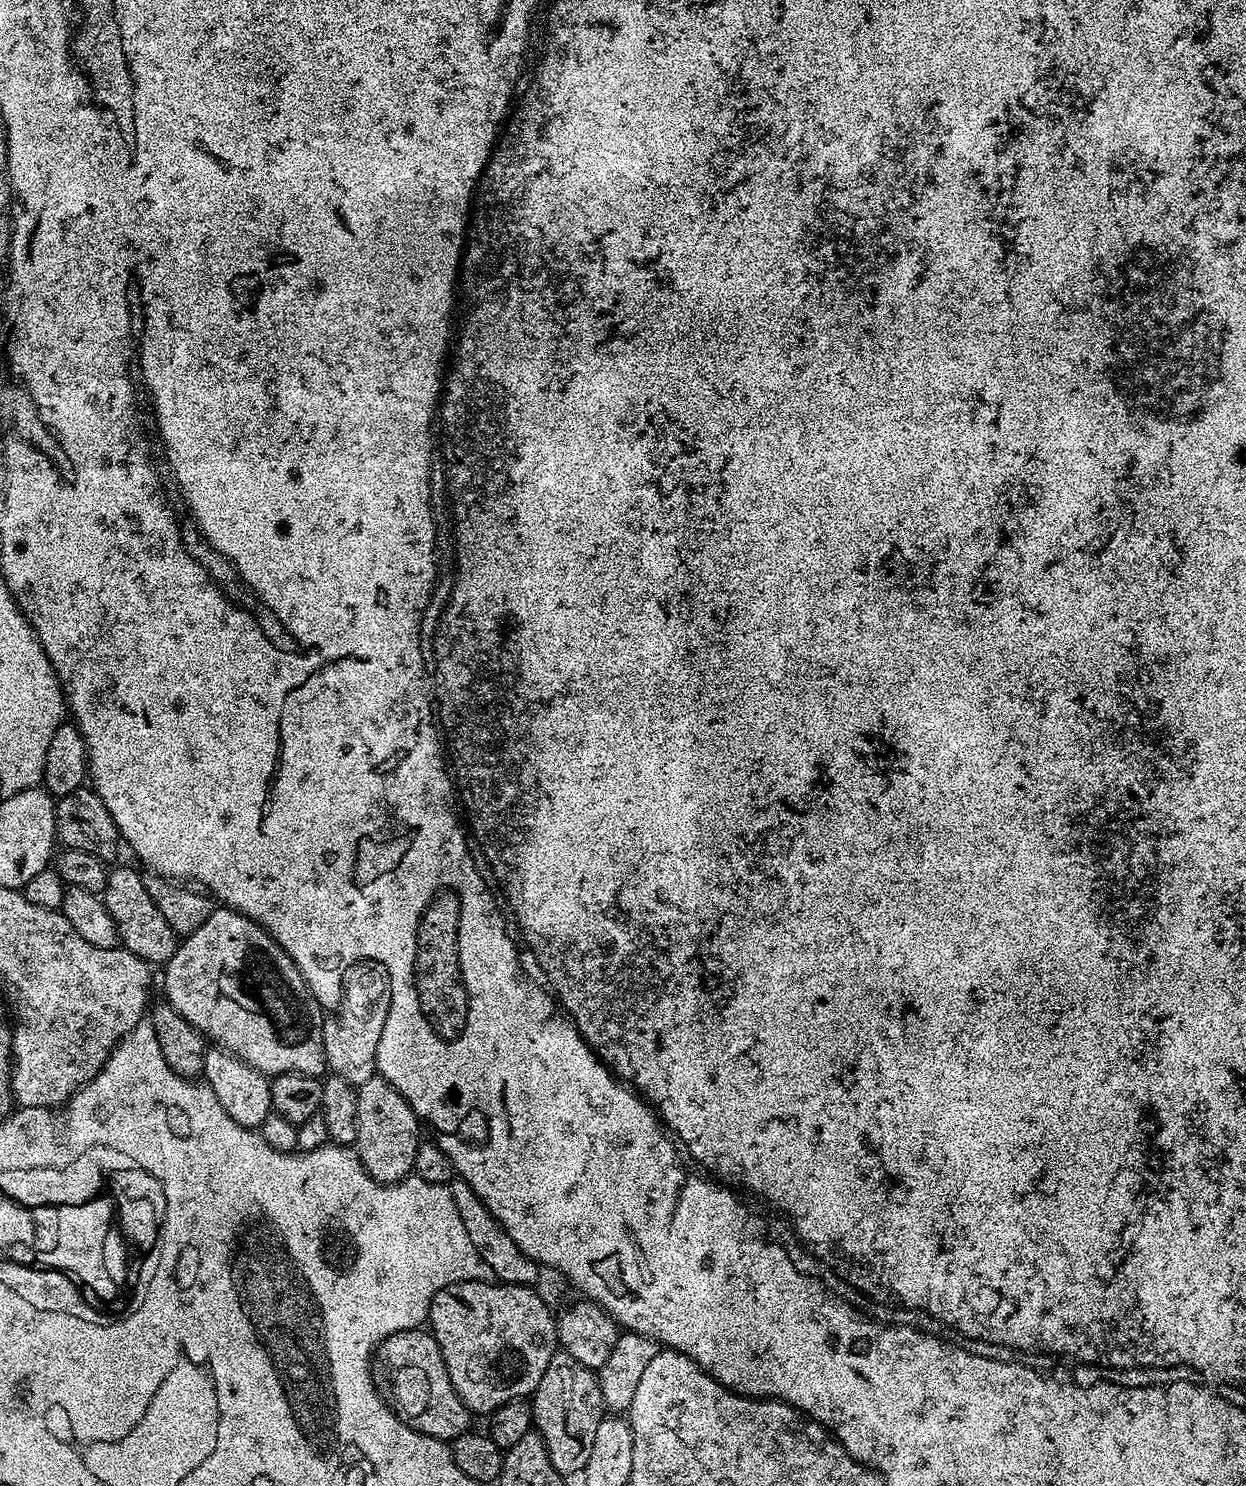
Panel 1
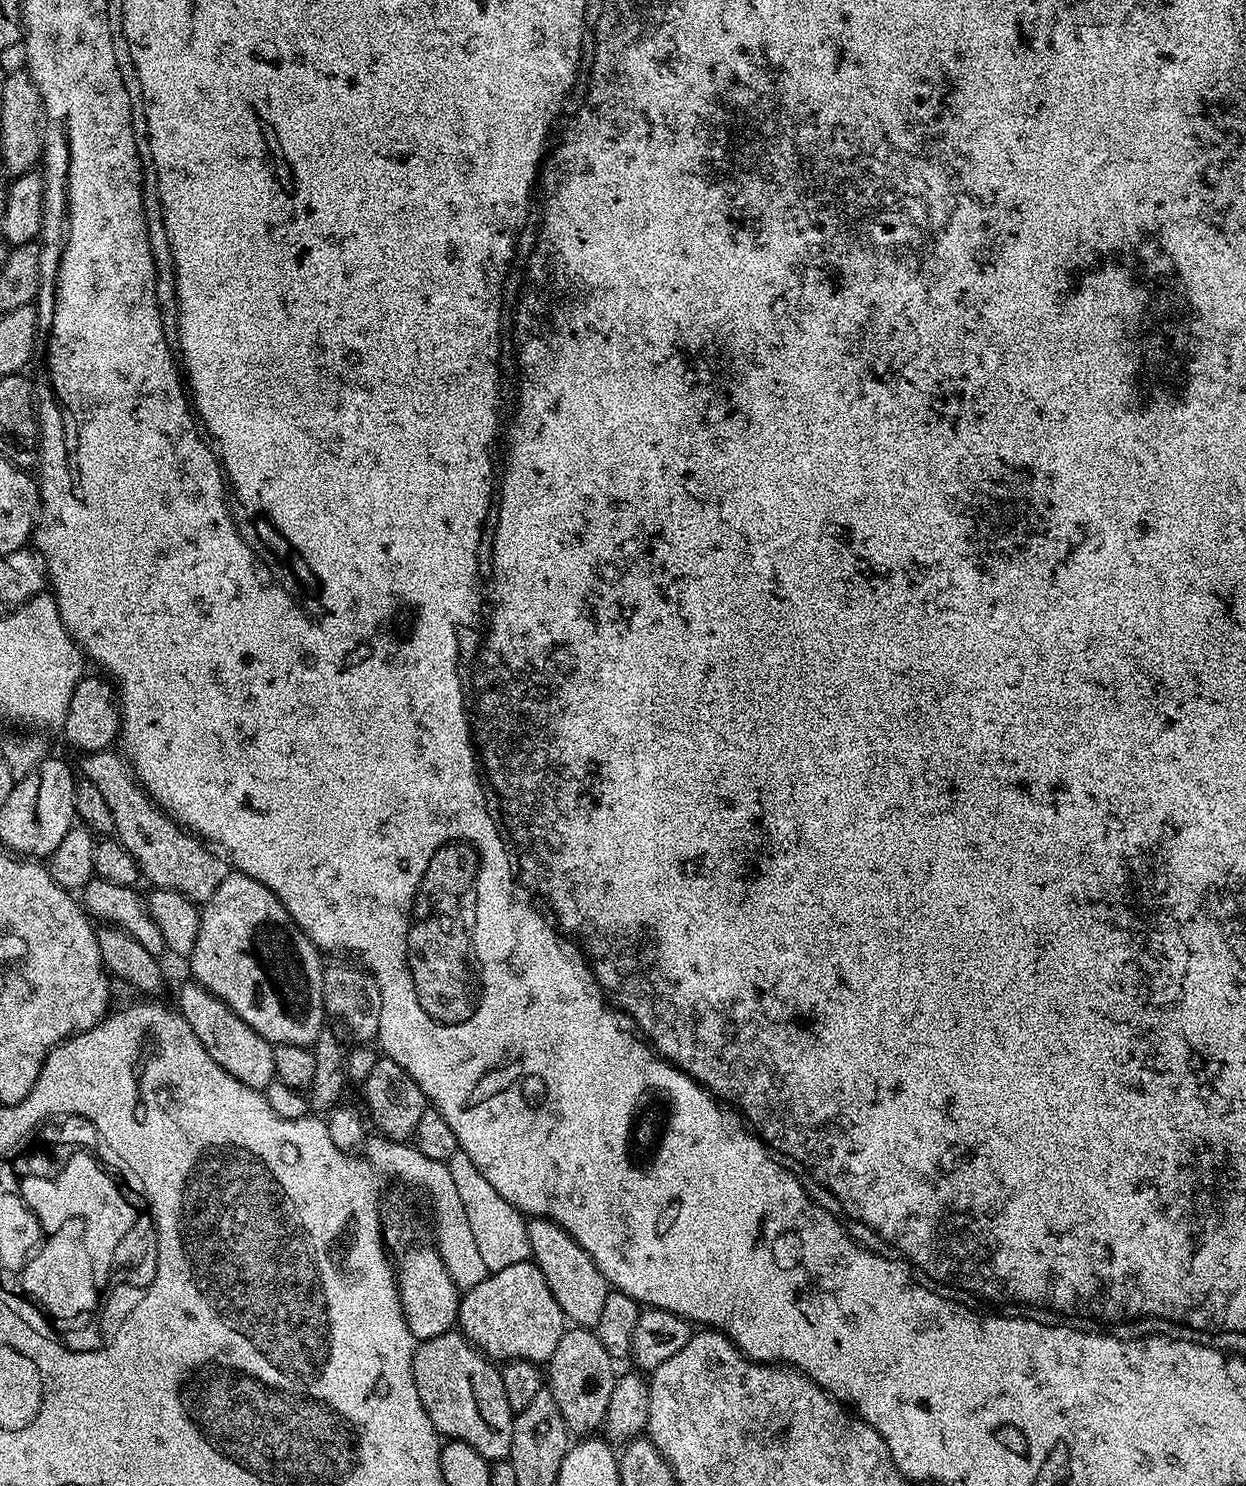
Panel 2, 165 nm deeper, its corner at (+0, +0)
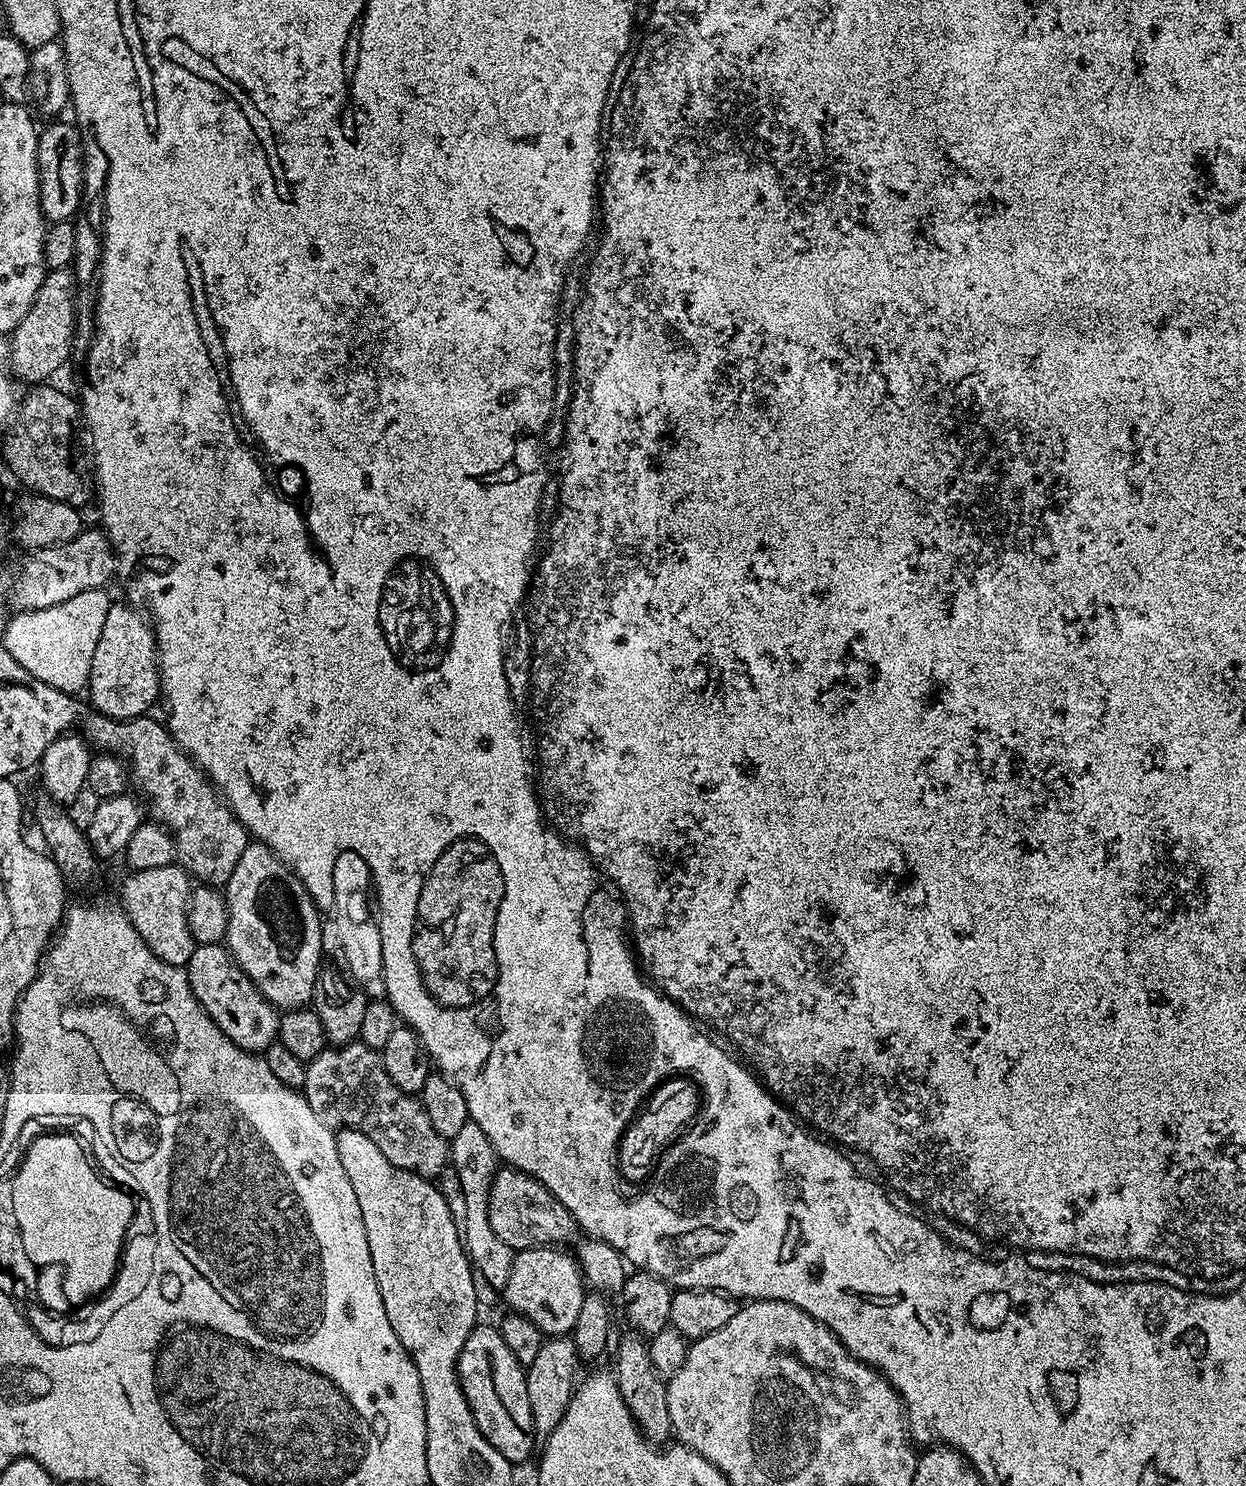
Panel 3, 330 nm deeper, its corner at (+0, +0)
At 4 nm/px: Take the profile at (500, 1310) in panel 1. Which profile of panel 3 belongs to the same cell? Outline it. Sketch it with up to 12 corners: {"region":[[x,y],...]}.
{"region":[[571,1251],[512,1258],[502,1300],[545,1337],[566,1336],[586,1295]]}

